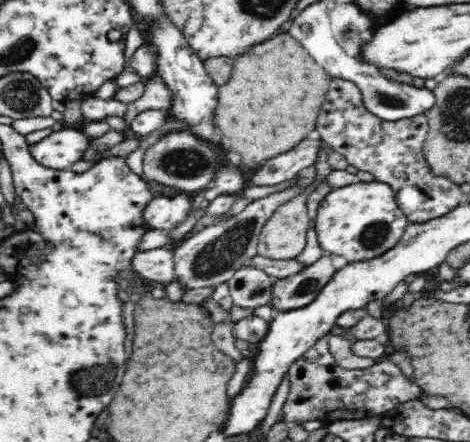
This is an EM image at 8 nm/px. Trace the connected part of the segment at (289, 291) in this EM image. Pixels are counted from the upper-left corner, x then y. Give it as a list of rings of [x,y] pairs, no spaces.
[[[322,256],[310,267],[279,280],[272,287],[272,301],[280,312],[306,307],[337,272],[334,261]]]

